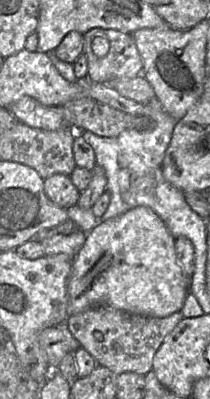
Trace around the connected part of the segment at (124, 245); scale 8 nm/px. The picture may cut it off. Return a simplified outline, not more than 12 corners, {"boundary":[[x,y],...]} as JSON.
{"boundary":[[149,207],[99,224],[73,258],[69,315],[180,312],[190,281]]}

